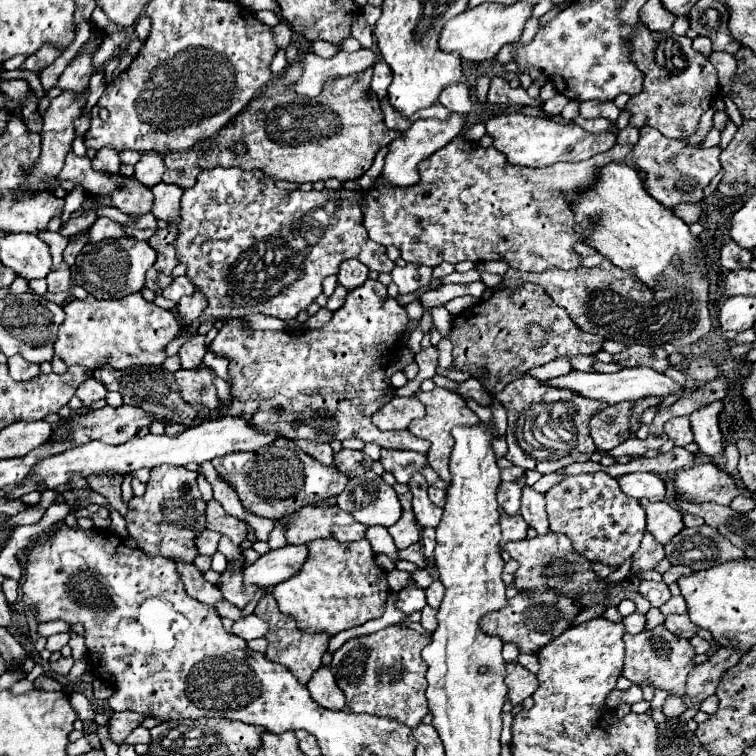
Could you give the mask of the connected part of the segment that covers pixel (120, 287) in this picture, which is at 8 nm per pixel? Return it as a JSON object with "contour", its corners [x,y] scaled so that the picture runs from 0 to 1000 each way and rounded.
{"contour":[[[151,315],[135,317],[130,323],[116,323],[101,339],[101,349],[95,357],[95,373],[108,378],[116,389],[130,397],[161,394],[177,386],[185,386],[193,378],[193,360],[204,352],[206,333],[196,325],[196,320],[185,320],[180,315]]]}

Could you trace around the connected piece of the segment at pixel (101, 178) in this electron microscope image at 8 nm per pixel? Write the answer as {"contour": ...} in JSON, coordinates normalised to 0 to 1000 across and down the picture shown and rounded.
{"contour":[[[90,201],[87,204],[87,217],[82,222],[82,228],[77,230],[77,238],[90,238],[90,241],[98,241],[101,246],[108,246],[114,257],[119,257],[122,262],[146,262],[148,265],[148,272],[161,278],[164,283],[175,286],[175,288],[183,288],[183,286],[190,286],[196,280],[201,280],[201,272],[204,272],[204,257],[201,257],[201,249],[190,246],[185,238],[180,238],[177,233],[167,235],[161,230],[143,230],[143,228],[130,228],[122,222],[122,212],[116,206],[101,206],[98,201]]]}

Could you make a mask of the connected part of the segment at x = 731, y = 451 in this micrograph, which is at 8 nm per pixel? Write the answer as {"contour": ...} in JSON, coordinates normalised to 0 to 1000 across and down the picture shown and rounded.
{"contour":[[[963,585],[958,601],[960,601],[960,619],[963,619],[963,624],[974,632],[974,640],[976,640],[979,646],[984,646],[984,640],[979,638],[979,630],[976,630],[976,624],[974,624],[974,614],[976,614],[976,593],[974,593],[974,585]]]}

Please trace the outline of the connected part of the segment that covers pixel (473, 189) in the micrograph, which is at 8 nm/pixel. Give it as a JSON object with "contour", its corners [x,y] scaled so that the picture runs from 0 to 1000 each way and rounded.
{"contour":[[[601,183],[571,206],[566,206],[556,217],[556,241],[542,249],[511,249],[505,235],[497,238],[495,249],[484,254],[484,265],[479,267],[481,278],[481,299],[489,315],[497,323],[516,325],[521,323],[537,347],[579,352],[582,347],[606,349],[611,344],[643,347],[643,344],[667,344],[683,357],[693,360],[720,360],[725,354],[757,357],[767,352],[767,336],[762,336],[759,323],[778,312],[788,296],[780,286],[770,294],[772,310],[759,304],[759,280],[754,275],[754,265],[749,257],[767,257],[778,249],[788,246],[791,225],[807,214],[828,214],[828,206],[839,198],[839,193],[828,196],[815,190],[804,201],[786,206],[772,214],[738,214],[722,222],[698,222],[680,220],[659,201],[656,196],[638,196],[632,190],[622,190],[614,183]]]}

